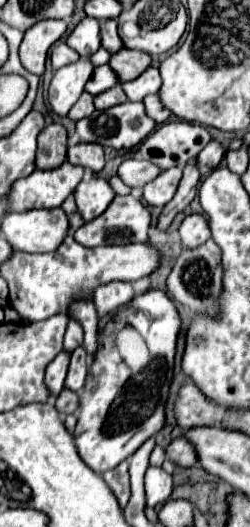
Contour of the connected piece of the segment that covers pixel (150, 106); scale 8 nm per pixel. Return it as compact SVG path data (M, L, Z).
M153 93L153 95L145 97L145 109L147 109L147 115L153 117L159 125L165 123L171 117L171 111L161 103L159 93Z

